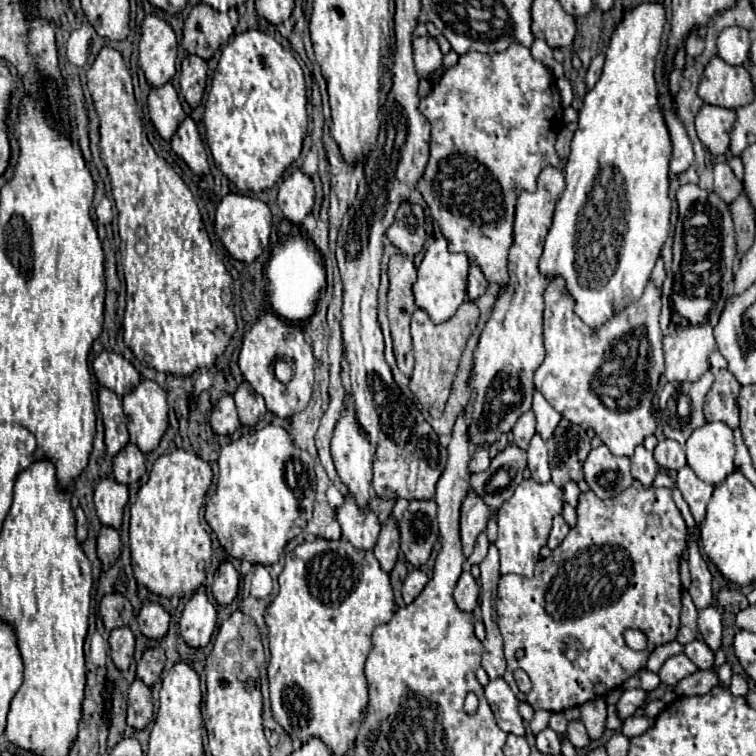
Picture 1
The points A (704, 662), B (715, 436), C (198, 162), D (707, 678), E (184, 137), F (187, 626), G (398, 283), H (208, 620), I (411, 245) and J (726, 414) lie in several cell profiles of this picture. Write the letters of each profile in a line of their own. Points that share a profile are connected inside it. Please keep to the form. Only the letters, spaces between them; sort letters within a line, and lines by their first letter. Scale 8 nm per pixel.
A
B
C E
D
F H
G
I
J

